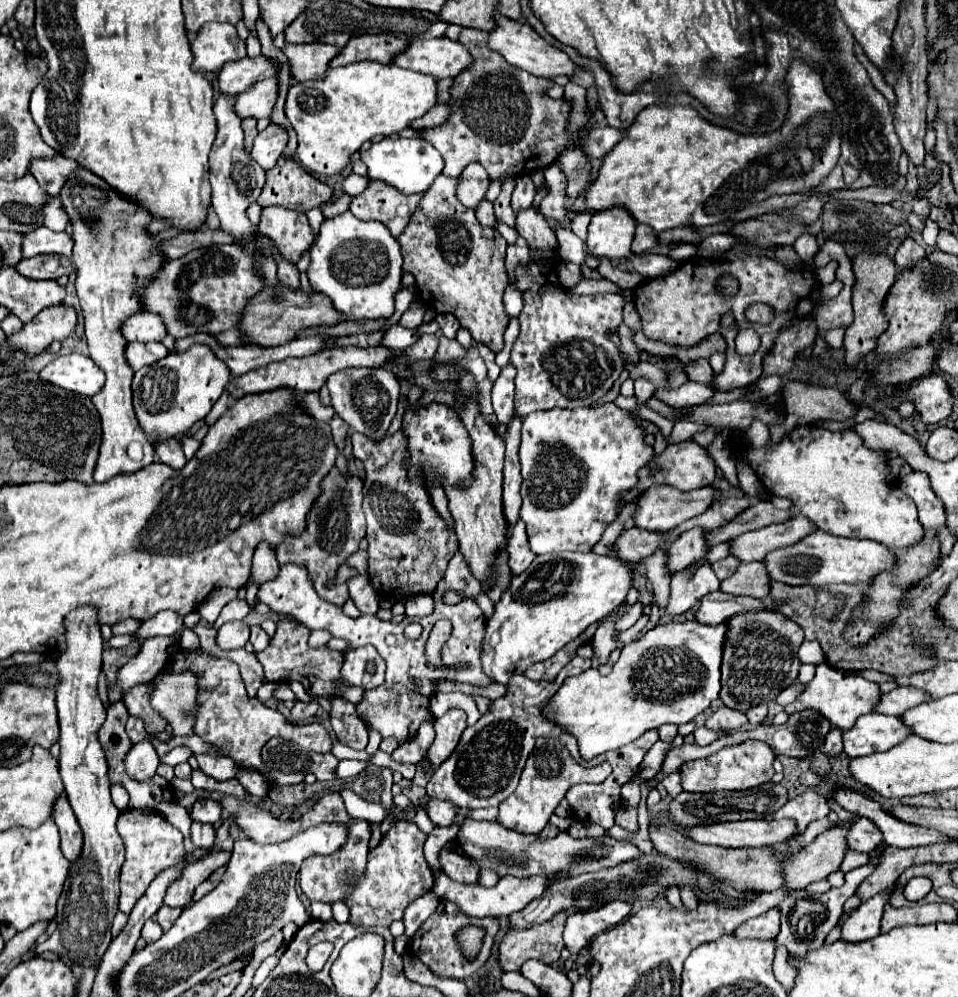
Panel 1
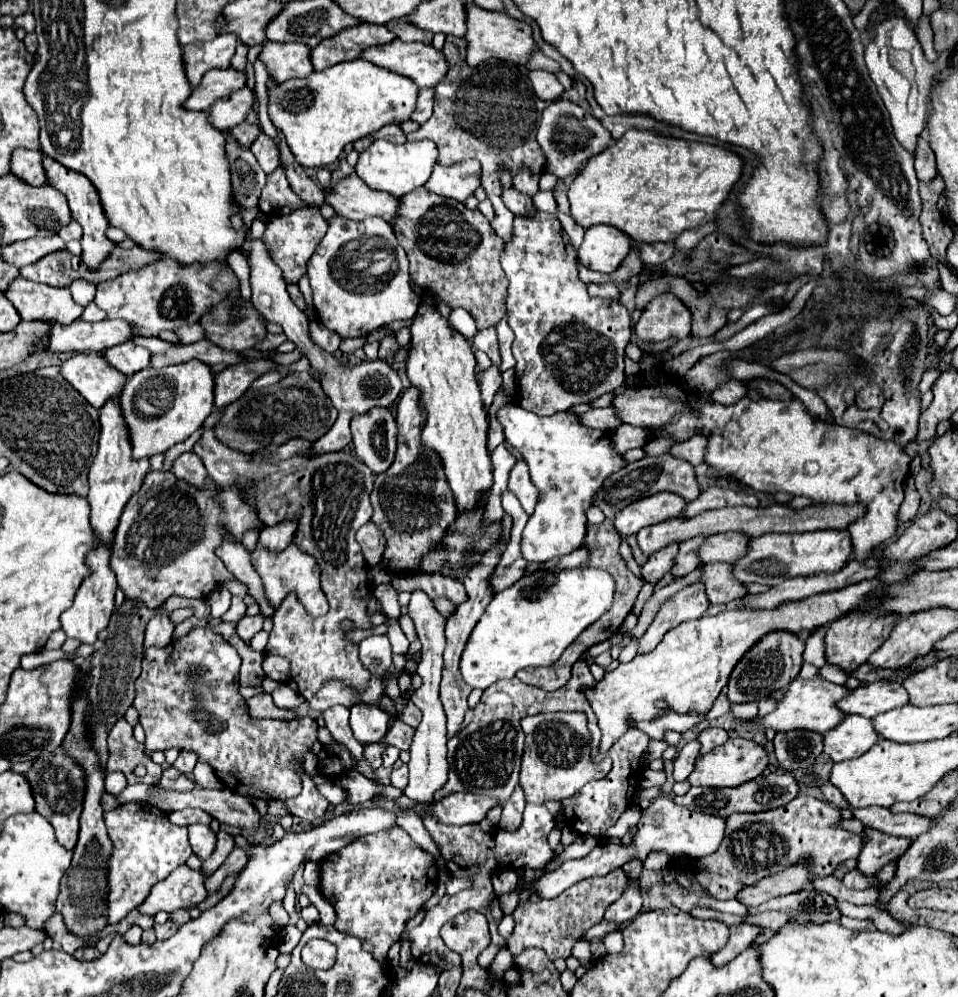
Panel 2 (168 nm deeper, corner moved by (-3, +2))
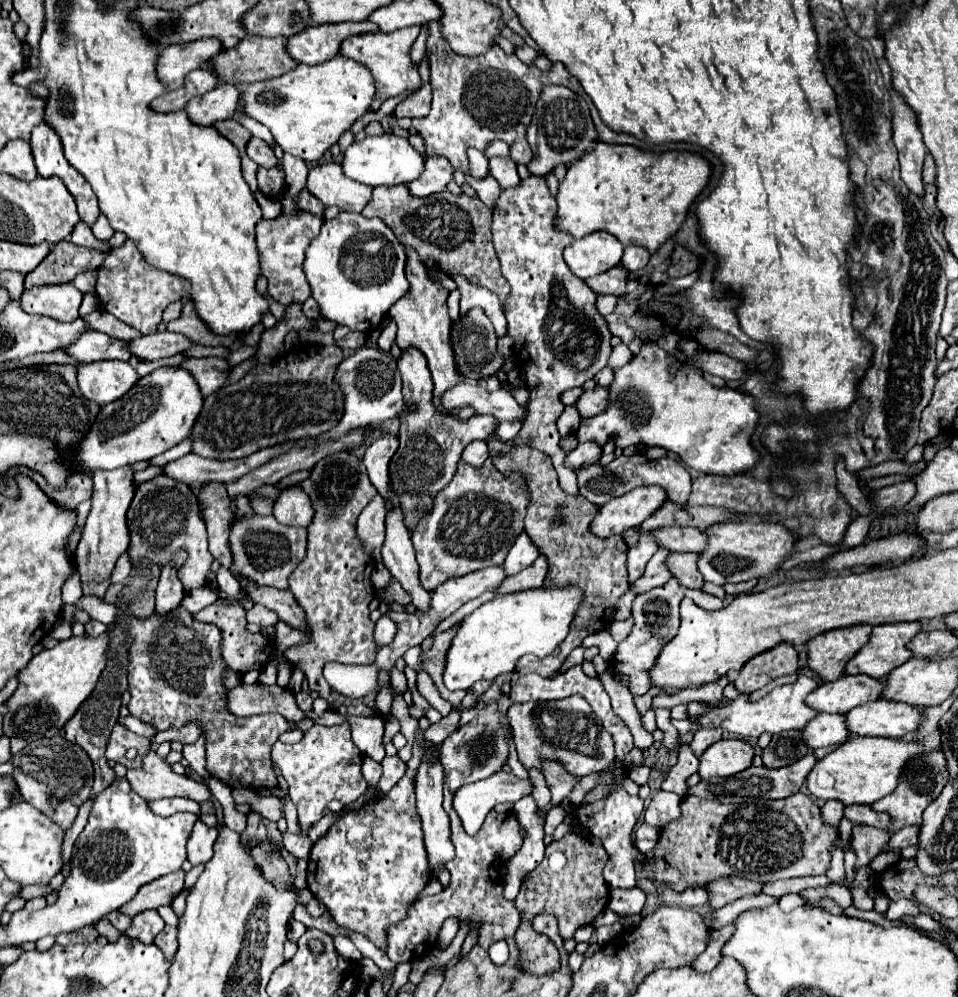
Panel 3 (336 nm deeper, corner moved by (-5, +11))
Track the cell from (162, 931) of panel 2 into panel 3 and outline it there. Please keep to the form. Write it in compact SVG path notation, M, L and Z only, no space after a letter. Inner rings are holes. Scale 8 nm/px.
M164 926L164 930L156 936L154 944L164 950L166 958L172 958L176 954L176 948L178 948L178 944L176 944L176 926Z

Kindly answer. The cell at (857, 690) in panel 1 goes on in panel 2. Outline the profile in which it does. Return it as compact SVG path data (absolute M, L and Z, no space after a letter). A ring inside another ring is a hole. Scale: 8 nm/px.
M796 677L788 685L786 697L754 729L774 729L774 731L784 731L784 733L796 731L796 729L806 729L806 731L826 733L826 729L832 729L834 725L838 725L838 721L842 721L842 713L838 713L838 709L834 709L834 701L838 701L838 697L846 697L848 691L850 689L846 689L844 685L834 685L820 677L814 677L814 679Z

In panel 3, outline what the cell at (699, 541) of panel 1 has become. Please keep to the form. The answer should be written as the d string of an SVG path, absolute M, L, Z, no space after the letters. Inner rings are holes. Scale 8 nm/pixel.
M640 534L640 540L636 546L632 546L628 550L628 574L630 574L630 582L636 582L642 574L644 568L648 564L648 560L656 554L660 546L656 544L656 540L652 540L652 534Z

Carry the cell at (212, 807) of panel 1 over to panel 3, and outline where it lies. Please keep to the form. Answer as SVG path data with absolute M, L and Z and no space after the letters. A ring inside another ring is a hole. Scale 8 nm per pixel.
M164 798L164 800L156 800L156 802L150 802L150 808L158 816L172 816L176 812L200 814L200 804L196 804L194 800L188 800L188 798Z

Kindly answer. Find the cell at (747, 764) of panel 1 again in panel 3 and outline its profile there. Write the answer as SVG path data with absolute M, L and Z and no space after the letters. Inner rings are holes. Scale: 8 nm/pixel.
M720 740L706 748L700 756L700 778L716 778L716 776L734 776L736 772L752 766L754 748L748 740Z

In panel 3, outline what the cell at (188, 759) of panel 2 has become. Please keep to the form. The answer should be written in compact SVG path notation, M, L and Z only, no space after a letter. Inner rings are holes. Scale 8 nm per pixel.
M192 722L192 724L188 724L184 728L178 728L178 730L159 731L150 742L153 745L164 741L172 742L172 740L178 740L182 744L194 744L200 738L200 734L202 734L200 726L196 722Z

